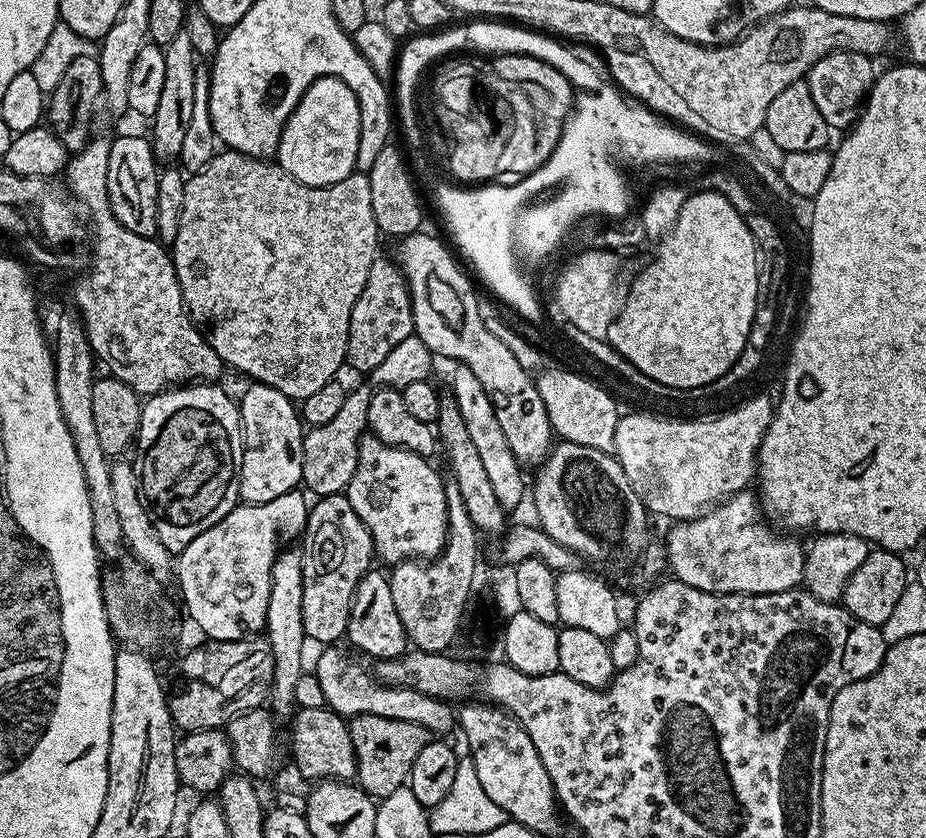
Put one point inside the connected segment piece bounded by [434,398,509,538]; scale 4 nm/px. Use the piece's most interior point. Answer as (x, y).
(468, 473)

